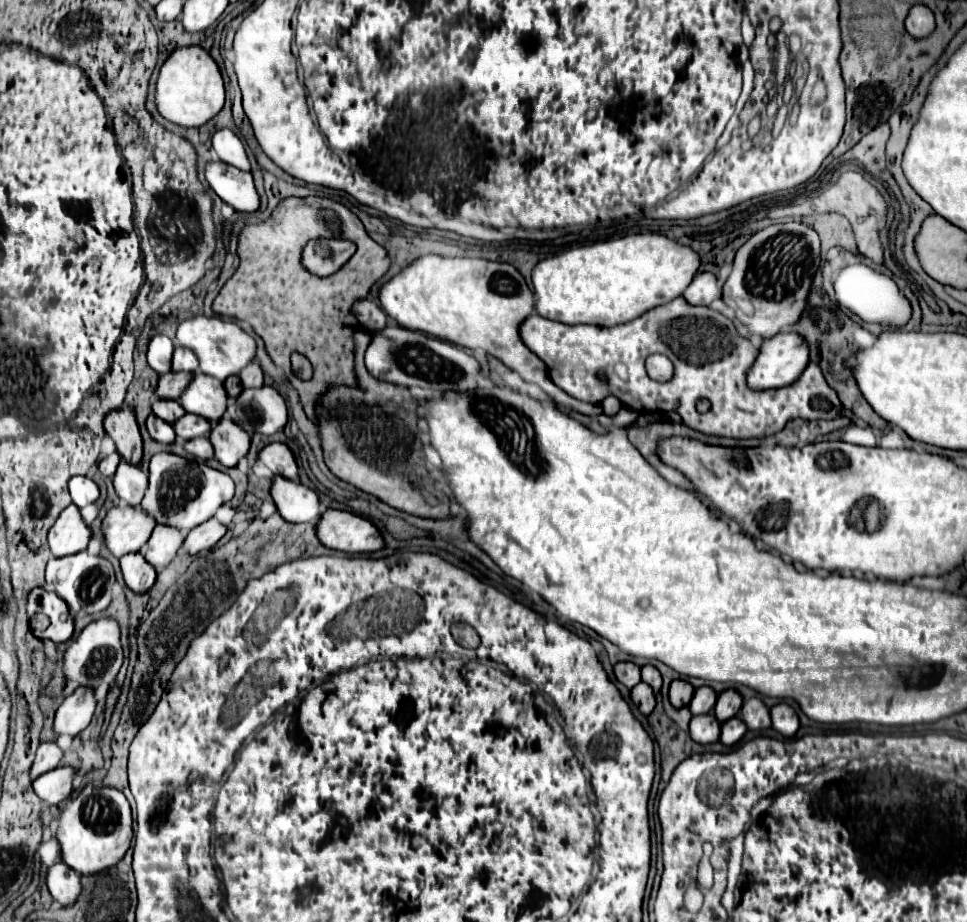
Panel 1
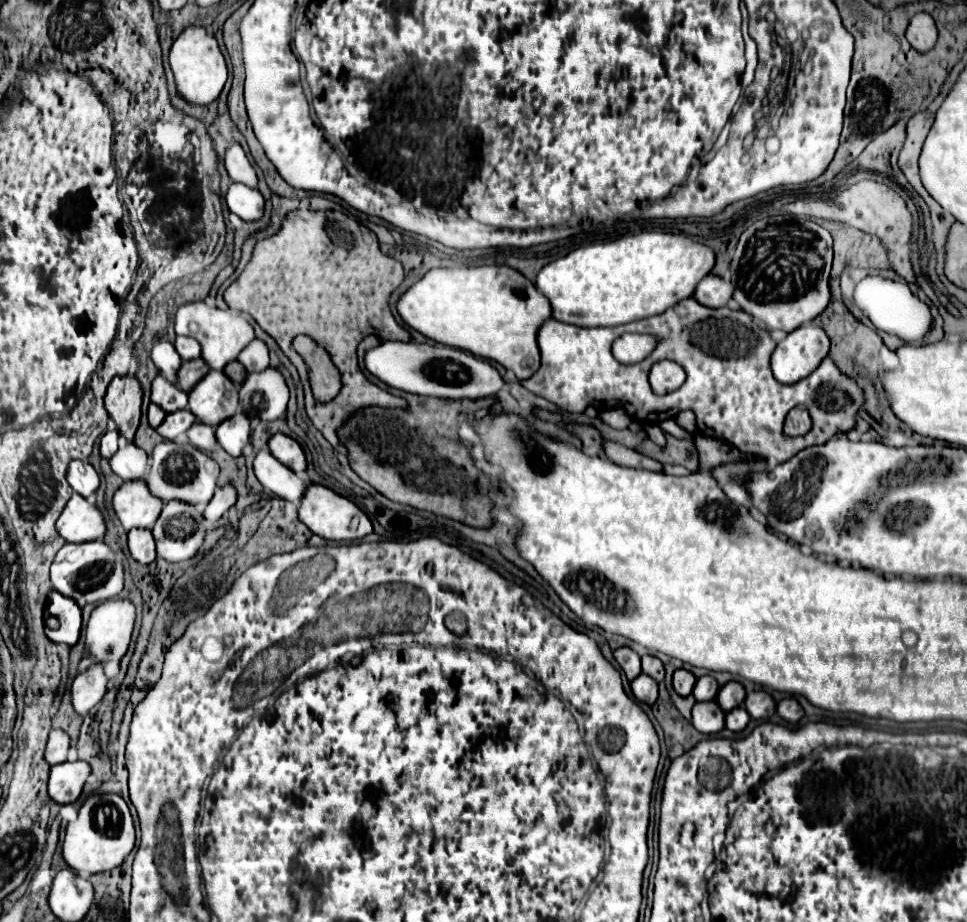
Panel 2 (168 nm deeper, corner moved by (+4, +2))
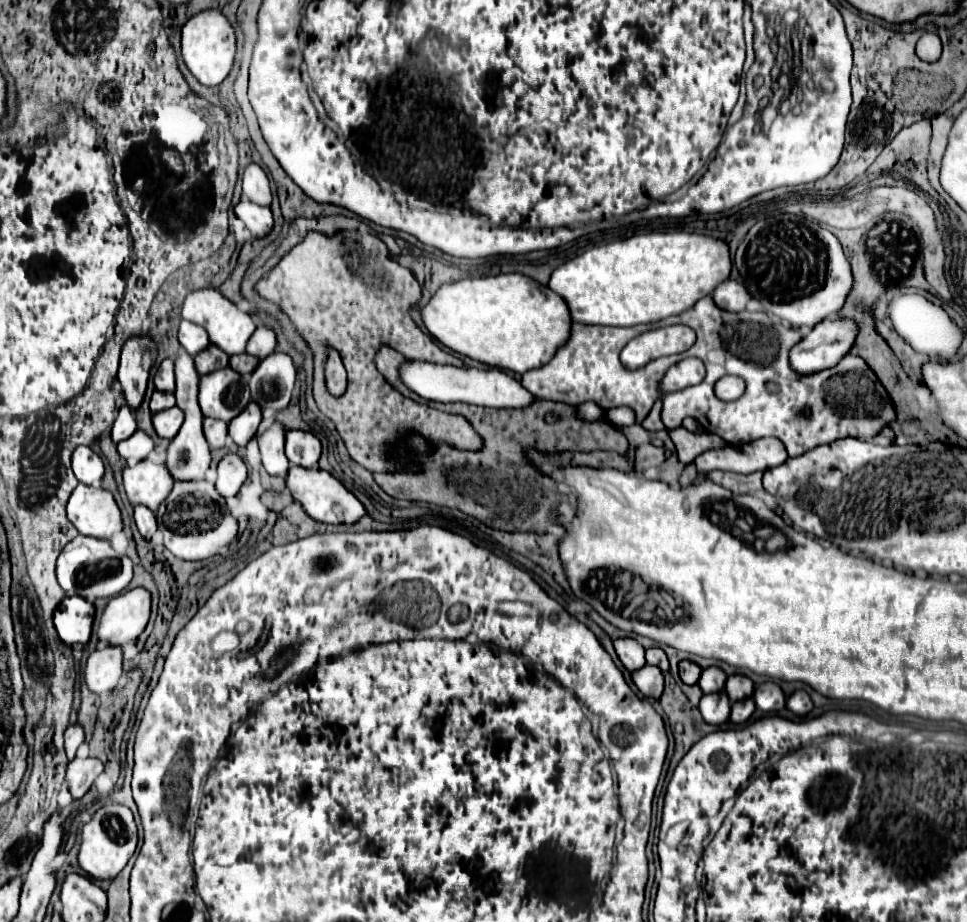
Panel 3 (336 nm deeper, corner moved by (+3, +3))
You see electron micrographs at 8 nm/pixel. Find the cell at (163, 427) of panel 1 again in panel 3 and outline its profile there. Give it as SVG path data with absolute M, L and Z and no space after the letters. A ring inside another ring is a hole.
M153 392L151 396L151 412L157 414L157 412L163 412L167 408L175 406L175 396L173 394L161 394L161 392Z

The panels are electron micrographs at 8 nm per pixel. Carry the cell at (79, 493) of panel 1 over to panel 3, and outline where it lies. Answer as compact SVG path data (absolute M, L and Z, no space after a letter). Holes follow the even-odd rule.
M79 446L73 452L73 472L81 484L97 488L103 478L103 462L91 448Z

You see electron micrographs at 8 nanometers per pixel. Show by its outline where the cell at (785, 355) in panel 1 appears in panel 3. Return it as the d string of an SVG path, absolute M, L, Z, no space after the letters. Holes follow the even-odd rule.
M825 318L791 348L789 366L803 376L835 366L849 352L855 336L857 324L853 320Z

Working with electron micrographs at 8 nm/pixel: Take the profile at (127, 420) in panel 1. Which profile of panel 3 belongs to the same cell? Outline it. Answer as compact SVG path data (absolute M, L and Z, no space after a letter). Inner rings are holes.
M131 338L121 352L117 380L123 392L123 398L131 410L137 410L143 402L149 370L143 368L143 354L149 346L149 338Z

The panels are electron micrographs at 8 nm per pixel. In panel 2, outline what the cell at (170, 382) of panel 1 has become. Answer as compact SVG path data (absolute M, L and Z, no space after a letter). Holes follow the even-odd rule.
M202 357L192 359L192 361L184 361L178 371L178 387L188 393L208 371L210 371L210 367L208 367L208 363L204 363Z

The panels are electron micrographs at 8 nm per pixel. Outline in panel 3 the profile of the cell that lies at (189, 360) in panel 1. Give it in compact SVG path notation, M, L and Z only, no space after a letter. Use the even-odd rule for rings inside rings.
M183 320L179 326L179 342L191 356L195 356L209 346L209 336L201 326L191 326L191 322Z

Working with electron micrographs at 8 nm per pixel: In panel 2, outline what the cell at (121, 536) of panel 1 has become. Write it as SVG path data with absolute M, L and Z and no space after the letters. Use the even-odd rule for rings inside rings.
M146 479L122 483L114 493L114 511L126 531L132 527L152 529L162 511L162 505L164 501L156 499L156 495L148 491Z

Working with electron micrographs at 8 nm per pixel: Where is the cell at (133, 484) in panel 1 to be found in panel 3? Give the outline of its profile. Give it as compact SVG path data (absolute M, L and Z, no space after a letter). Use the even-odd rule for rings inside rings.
M137 430L131 438L119 442L117 450L119 450L119 456L127 460L127 464L137 464L145 460L145 456L153 450L153 440L145 432Z

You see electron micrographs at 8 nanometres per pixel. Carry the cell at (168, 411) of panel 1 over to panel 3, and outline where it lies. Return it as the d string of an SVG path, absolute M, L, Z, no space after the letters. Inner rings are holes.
M171 358L161 362L159 372L155 374L155 388L159 392L175 392L175 376L173 376L173 360Z

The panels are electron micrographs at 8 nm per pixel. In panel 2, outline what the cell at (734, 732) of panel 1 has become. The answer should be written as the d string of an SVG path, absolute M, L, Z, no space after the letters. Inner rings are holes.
M744 705L726 713L726 729L730 731L742 731L748 725L748 721L750 721L750 715Z

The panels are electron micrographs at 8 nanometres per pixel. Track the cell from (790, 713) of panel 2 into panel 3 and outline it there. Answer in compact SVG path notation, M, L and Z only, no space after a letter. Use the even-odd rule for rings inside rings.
M799 690L799 692L795 692L795 694L791 694L791 696L787 698L787 708L789 708L793 714L805 716L805 714L813 708L813 702L811 702L811 698L807 696L807 692Z

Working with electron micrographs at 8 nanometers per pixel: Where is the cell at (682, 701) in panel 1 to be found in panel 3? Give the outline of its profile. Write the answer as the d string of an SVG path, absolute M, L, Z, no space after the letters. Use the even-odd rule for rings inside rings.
M683 660L679 664L679 676L681 676L681 680L685 684L695 684L699 680L699 676L701 676L701 668L697 664L689 662L689 660Z

